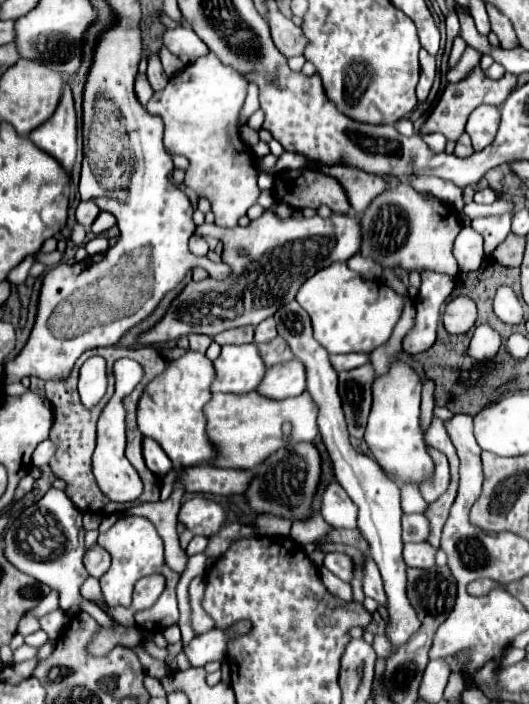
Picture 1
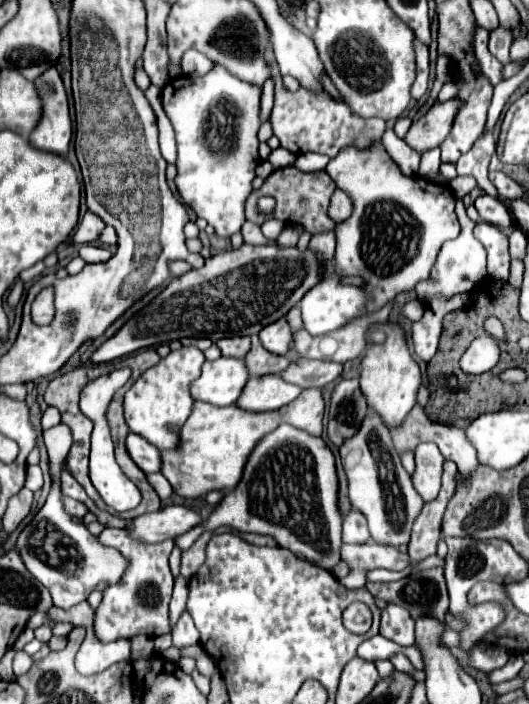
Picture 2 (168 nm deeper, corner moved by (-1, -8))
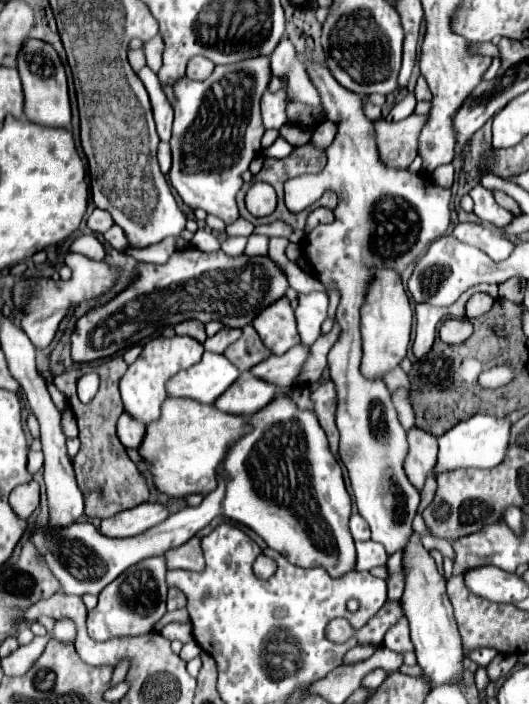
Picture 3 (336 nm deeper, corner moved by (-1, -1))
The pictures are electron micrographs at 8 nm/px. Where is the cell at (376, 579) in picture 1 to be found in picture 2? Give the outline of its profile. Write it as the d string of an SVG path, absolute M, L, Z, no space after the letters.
M386 603L386 609L382 609L380 635L404 647L414 645L414 619L410 613L406 613L406 609L394 603Z

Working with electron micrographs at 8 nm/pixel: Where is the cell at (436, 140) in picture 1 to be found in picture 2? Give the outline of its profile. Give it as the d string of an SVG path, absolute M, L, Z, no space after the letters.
M430 149L422 153L422 163L420 163L420 175L426 179L434 179L438 175L440 167L440 149Z

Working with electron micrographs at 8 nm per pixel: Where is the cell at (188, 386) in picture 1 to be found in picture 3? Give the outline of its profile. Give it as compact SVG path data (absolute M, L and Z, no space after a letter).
M160 336L146 342L136 362L130 364L126 374L120 378L120 394L122 394L124 410L136 420L142 420L144 424L156 420L160 416L160 404L168 398L166 380L176 372L194 366L202 358L202 354L204 354L204 346L190 336L172 336L172 338Z

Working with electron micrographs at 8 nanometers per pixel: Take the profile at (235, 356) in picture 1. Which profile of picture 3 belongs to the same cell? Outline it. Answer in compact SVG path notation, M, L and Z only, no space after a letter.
M204 352L198 364L174 374L174 378L166 382L166 392L174 398L212 404L238 376L238 368L224 354Z

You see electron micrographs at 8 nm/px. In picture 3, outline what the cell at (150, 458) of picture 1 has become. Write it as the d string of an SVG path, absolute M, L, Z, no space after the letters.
M122 414L118 418L118 438L126 448L134 448L138 450L144 434L146 434L146 426L142 422L138 422L136 418L130 418L130 414Z

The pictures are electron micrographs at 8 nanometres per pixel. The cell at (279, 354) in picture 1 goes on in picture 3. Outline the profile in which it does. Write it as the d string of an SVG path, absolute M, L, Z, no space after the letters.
M244 326L242 336L238 338L238 342L232 342L224 350L224 356L230 358L230 362L234 362L234 366L238 366L240 372L250 370L258 362L266 360L270 354L272 352L262 344L260 336L256 334L256 330L252 326Z

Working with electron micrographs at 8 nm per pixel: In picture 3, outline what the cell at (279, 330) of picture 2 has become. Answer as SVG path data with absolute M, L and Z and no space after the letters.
M282 298L282 302L276 302L274 306L266 306L266 310L254 318L252 326L272 354L284 354L292 346L300 344L296 318L288 298Z

